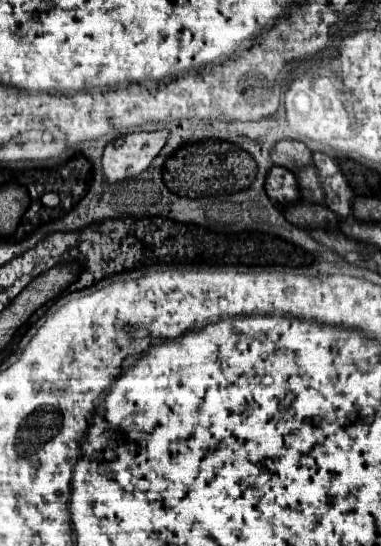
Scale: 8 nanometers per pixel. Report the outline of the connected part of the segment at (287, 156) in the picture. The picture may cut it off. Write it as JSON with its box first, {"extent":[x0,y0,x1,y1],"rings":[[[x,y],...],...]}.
{"extent":[272,139,312,171],"rings":[[[280,139],[272,147],[272,161],[280,167],[286,167],[290,171],[296,171],[300,167],[306,167],[312,163],[312,153],[308,147],[294,139]]]}

